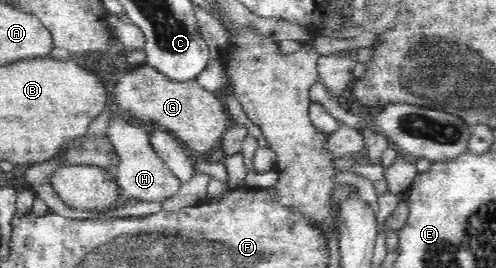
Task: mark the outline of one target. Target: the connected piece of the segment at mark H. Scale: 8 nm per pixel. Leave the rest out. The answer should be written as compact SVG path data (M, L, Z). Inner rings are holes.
M115 113L107 123L107 137L111 140L116 153L120 157L115 180L119 185L121 195L130 200L163 203L165 199L179 194L182 181L170 169L167 169L162 159L155 155L155 152L151 149L151 144L148 142L148 135L149 132L146 132L139 123L128 117L123 117L119 113Z

